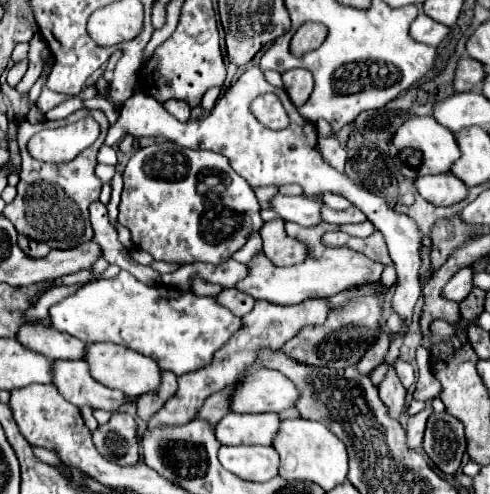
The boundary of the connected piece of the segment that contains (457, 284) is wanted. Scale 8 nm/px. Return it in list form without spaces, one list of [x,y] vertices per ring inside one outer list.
[[[467,266],[467,268],[461,268],[449,282],[447,286],[443,288],[443,294],[451,300],[465,300],[467,294],[471,294],[473,290],[473,266]]]

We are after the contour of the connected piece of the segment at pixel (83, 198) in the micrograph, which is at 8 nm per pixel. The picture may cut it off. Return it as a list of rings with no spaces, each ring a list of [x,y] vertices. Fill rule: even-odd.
[[[83,110],[83,112],[75,112],[73,116],[69,116],[67,120],[61,120],[61,122],[41,122],[41,124],[29,124],[29,122],[23,122],[19,126],[19,132],[17,132],[17,142],[19,142],[19,150],[21,150],[21,158],[23,158],[23,164],[21,164],[21,180],[17,184],[17,196],[11,204],[5,206],[3,214],[13,222],[15,230],[23,236],[29,236],[31,240],[43,240],[43,242],[49,242],[51,248],[75,248],[79,246],[81,242],[89,242],[93,238],[93,228],[91,228],[91,222],[89,222],[89,204],[93,200],[97,200],[100,196],[103,182],[95,176],[95,166],[97,166],[97,156],[99,146],[103,144],[105,140],[105,134],[107,134],[107,128],[109,128],[109,122],[107,122],[107,116],[101,112],[101,110]],[[75,116],[77,120],[79,118],[87,118],[87,116],[93,116],[99,126],[101,126],[101,134],[99,138],[95,140],[93,146],[85,148],[83,152],[77,154],[77,158],[73,158],[71,162],[65,162],[65,164],[49,164],[49,162],[37,162],[29,150],[27,150],[27,142],[33,134],[41,132],[43,128],[51,128],[51,126],[63,126],[63,124],[71,124],[75,122]],[[49,206],[51,206],[51,240],[49,240]]]

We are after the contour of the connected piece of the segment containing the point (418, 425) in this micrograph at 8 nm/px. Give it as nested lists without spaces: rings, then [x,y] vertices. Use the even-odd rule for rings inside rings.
[[[427,404],[425,410],[421,410],[419,414],[415,414],[415,416],[409,418],[405,430],[407,430],[407,444],[411,448],[421,450],[421,446],[423,446],[423,428],[425,428],[427,418],[431,416],[431,412],[433,412],[433,408],[431,408],[431,404]]]

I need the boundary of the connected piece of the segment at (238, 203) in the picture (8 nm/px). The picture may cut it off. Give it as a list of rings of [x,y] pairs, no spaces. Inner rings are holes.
[[[161,142],[139,148],[125,166],[123,182],[125,186],[121,192],[119,222],[131,230],[133,244],[149,252],[155,260],[175,262],[179,266],[193,262],[221,264],[223,260],[231,258],[239,248],[243,248],[249,236],[253,232],[259,232],[265,224],[259,214],[261,208],[255,192],[251,190],[247,180],[235,174],[223,154],[211,150],[191,150],[175,142]]]

